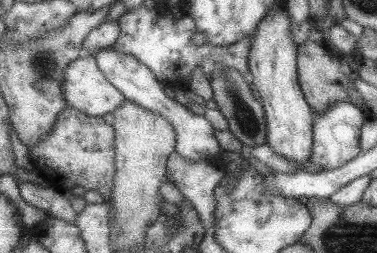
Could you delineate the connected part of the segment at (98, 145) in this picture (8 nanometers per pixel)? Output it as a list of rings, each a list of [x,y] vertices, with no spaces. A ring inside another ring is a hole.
[[[66,106],[57,113],[51,131],[27,149],[33,169],[51,187],[83,186],[85,190],[98,191],[105,200],[111,198],[115,175],[114,128],[103,121],[102,117],[83,114],[73,107]]]

